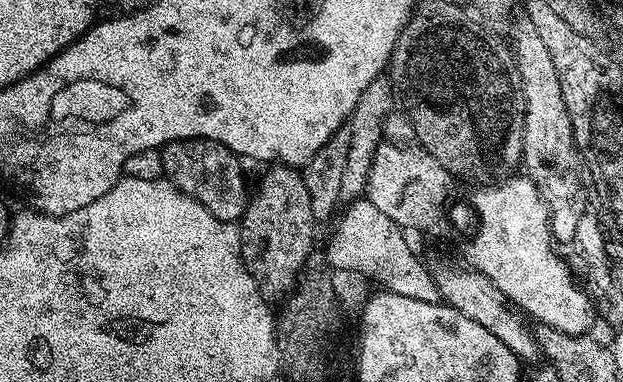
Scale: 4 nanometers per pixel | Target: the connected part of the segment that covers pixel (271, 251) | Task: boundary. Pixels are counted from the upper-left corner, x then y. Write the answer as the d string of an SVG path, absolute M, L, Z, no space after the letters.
M274 165L267 171L270 172L258 183L258 192L249 196L248 206L240 220L242 261L262 296L267 301L282 301L294 290L294 284L314 251L316 220L301 170Z

